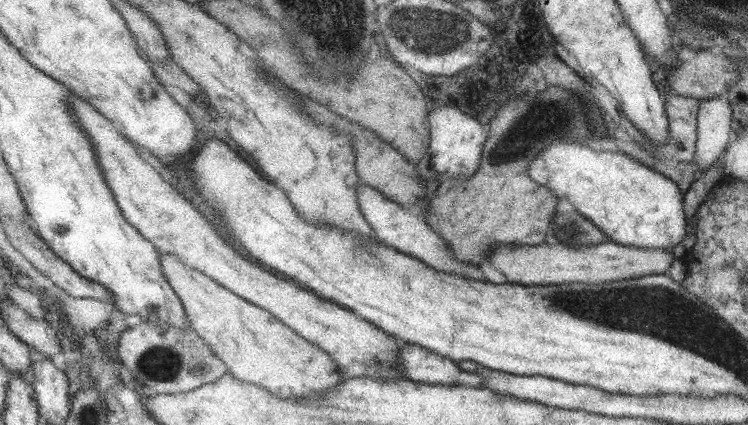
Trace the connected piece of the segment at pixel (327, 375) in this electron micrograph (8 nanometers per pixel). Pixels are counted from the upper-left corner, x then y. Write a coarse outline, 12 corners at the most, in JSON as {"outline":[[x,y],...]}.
{"outline":[[177,254],[166,278],[240,380],[329,393],[332,355]]}

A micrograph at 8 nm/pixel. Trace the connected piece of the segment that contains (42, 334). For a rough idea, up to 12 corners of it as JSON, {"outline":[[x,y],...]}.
{"outline":[[12,298],[1,315],[36,353],[62,353],[58,330],[30,316]]}

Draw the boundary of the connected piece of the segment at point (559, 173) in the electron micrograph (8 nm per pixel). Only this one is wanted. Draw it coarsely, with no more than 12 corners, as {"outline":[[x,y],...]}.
{"outline":[[556,142],[532,180],[616,244],[689,245],[678,184],[610,145]]}

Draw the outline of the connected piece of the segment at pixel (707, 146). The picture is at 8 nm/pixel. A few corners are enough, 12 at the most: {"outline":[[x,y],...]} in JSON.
{"outline":[[722,95],[702,99],[693,162],[697,174],[729,144],[732,107]]}

